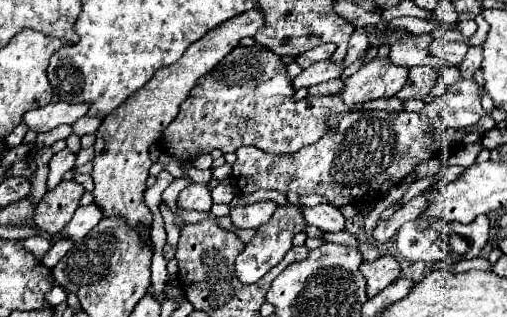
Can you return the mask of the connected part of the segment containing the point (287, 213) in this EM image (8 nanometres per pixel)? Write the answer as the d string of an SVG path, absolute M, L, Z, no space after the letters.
M289 205L289 207L277 207L275 215L271 217L269 223L261 225L257 229L257 235L253 241L249 241L243 249L243 253L237 255L237 261L235 261L235 273L237 277L243 281L243 283L255 283L257 279L261 279L271 267L275 267L283 257L285 253L293 247L291 241L295 237L295 233L303 231L303 215L299 211L299 207L295 205Z

